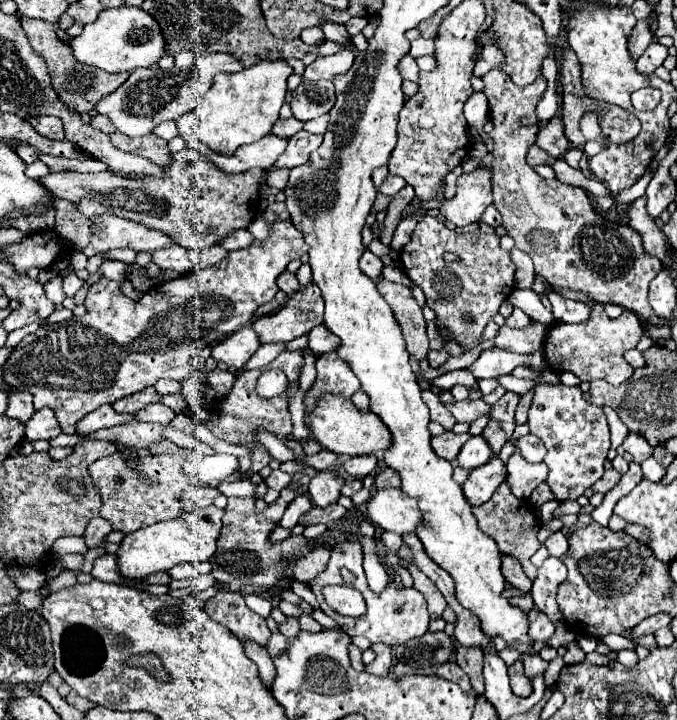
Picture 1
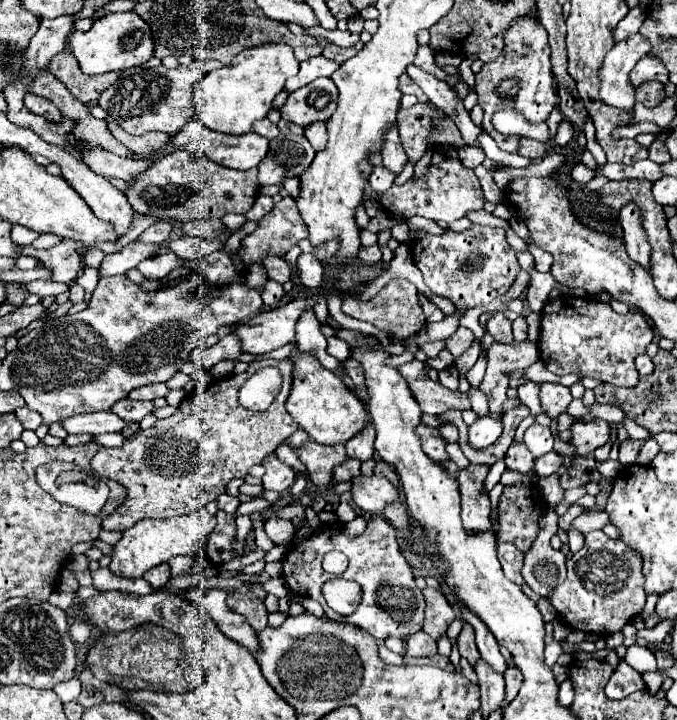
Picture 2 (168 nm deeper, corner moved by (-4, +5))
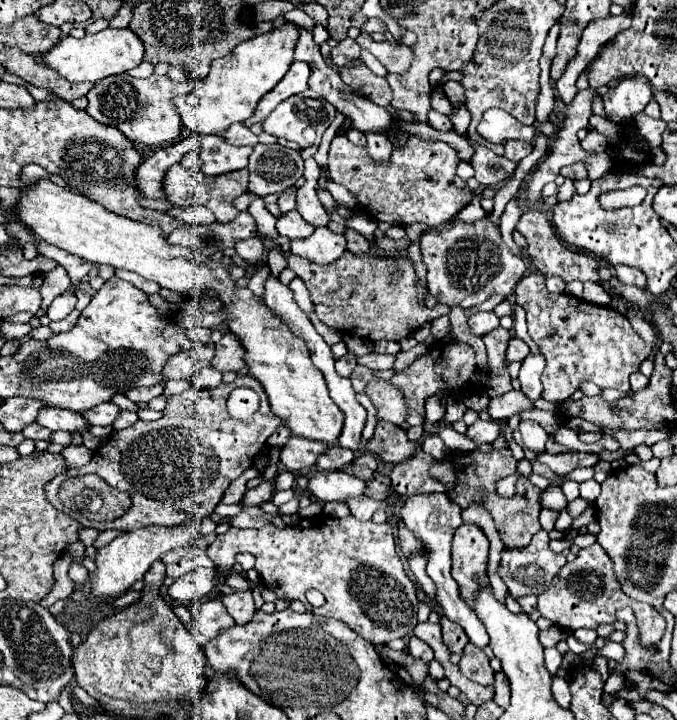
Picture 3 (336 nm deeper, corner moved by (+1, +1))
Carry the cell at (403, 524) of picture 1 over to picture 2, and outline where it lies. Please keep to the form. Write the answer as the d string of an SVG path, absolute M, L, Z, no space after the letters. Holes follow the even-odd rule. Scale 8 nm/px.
M360 474L352 478L350 484L352 484L350 492L352 492L354 504L368 514L380 514L386 504L400 500L398 490L386 478L380 478L374 474L372 476Z

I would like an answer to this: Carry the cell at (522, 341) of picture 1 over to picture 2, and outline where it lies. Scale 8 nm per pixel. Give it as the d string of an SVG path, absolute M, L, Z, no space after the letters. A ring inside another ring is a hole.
M494 314L494 316L490 316L490 318L486 320L486 330L488 330L488 334L490 334L494 340L498 340L498 342L504 342L504 344L514 342L514 338L512 338L512 328L510 328L510 320L508 320L504 314Z

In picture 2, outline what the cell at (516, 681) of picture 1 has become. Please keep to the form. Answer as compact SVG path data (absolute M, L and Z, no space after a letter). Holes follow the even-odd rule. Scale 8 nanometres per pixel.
M512 666L504 672L504 678L506 678L506 698L504 700L512 702L522 686L522 672L516 666Z

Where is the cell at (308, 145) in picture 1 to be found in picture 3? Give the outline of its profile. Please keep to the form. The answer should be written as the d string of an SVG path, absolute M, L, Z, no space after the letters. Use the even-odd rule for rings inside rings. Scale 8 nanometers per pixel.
M257 144L249 156L249 192L257 196L281 194L303 176L299 150L281 144Z

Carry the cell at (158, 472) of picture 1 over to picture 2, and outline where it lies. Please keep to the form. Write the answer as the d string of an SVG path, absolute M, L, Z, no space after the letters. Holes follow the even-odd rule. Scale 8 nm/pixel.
M288 360L250 362L248 372L234 374L226 380L216 380L208 388L196 390L192 396L182 400L180 408L170 418L156 420L154 426L142 430L142 442L138 438L128 438L120 448L100 448L98 454L90 460L94 472L98 472L102 478L114 478L116 482L128 488L128 500L120 508L116 508L110 516L104 518L104 528L124 532L144 518L174 518L174 516L196 512L204 508L208 502L216 500L232 478L244 478L250 466L262 464L262 460L268 454L272 454L282 444L284 438L288 438L292 432L298 430L298 424L284 408L290 388L292 388L292 364ZM264 366L278 368L284 378L284 384L280 394L276 396L276 400L266 412L250 412L238 404L236 394L244 384L244 380Z

